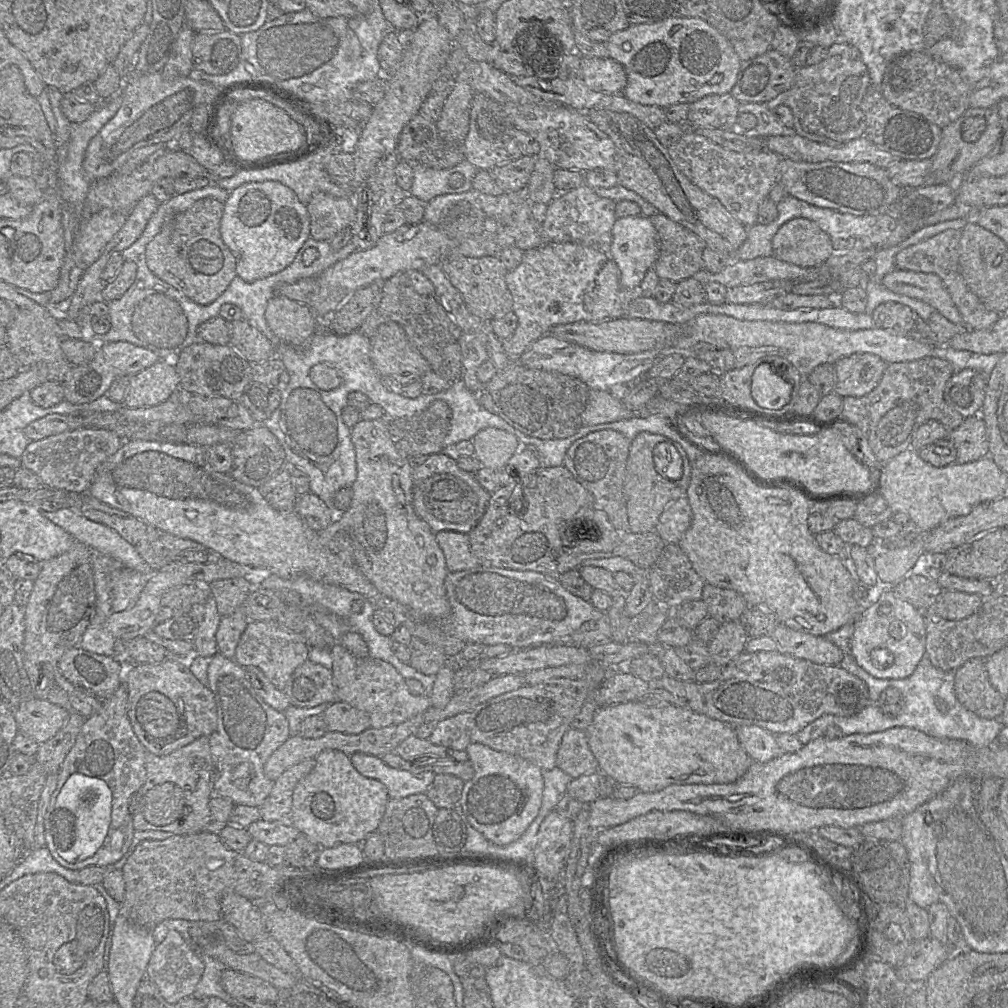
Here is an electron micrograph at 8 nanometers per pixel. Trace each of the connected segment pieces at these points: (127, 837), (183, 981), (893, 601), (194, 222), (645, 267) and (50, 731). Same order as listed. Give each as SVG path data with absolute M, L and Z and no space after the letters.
M124 683L103 700L102 709L86 718L76 742L61 765L57 788L51 801L56 802L60 791L68 778L75 773L101 779L112 792L111 822L107 835L96 853L82 861L75 861L67 869L79 871L88 866L112 867L127 852L135 829L129 810L131 797L141 788L146 780L145 749L131 726L128 712L128 689Z
M169 930L165 939L155 945L146 968L146 978L154 982L162 997L170 1004L194 994L203 974L204 964L197 951L186 938L176 930Z
M882 587L871 599L871 604L862 609L854 621L850 653L856 663L867 673L880 679L902 679L909 677L925 656L926 626L923 612L899 598L890 587Z
M214 198L200 199L185 212L177 214L164 225L146 247L146 263L150 271L199 305L213 303L224 293L237 275L236 258L224 244L220 233L220 221L223 210L224 203Z
M639 214L616 219L608 255L619 268L620 285L625 291L638 294L639 284L646 272L653 268L659 256L659 249L659 236L649 217Z
M36 698L12 709L18 731L38 744L53 738L66 724L70 715L64 708Z

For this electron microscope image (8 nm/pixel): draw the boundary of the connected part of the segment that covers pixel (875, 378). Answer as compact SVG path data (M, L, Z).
M855 353L834 363L834 392L842 398L862 397L880 382L888 364L871 353Z

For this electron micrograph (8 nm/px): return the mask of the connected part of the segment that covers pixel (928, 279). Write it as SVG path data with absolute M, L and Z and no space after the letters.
M896 269L884 276L882 284L894 293L921 300L958 326L965 326L942 279L933 273Z

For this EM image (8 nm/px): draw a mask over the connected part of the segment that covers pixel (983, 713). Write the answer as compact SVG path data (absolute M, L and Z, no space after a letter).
M971 658L955 670L954 691L958 700L979 717L999 718L1005 696L992 686L984 659Z

